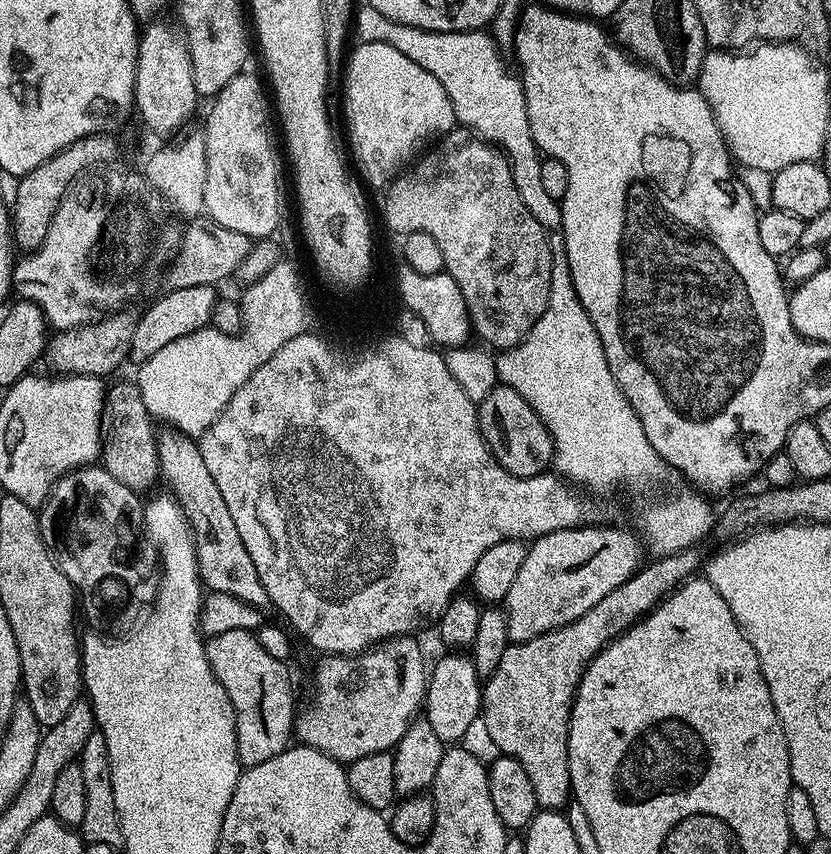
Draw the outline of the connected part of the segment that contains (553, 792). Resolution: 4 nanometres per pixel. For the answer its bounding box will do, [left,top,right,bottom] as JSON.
[482,547,702,810]

